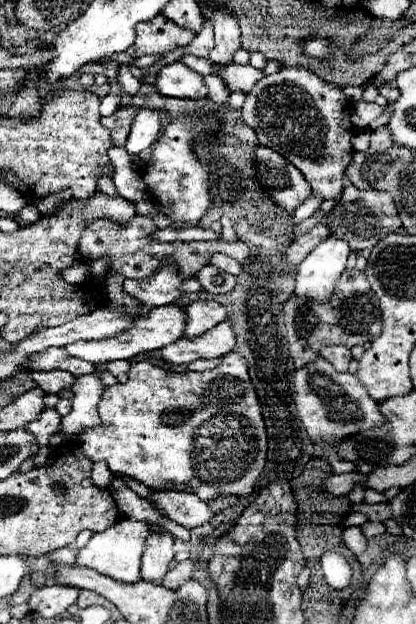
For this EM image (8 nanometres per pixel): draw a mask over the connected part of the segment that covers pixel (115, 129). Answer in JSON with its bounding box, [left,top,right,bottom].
[100,105,138,147]

